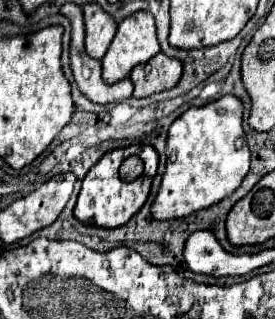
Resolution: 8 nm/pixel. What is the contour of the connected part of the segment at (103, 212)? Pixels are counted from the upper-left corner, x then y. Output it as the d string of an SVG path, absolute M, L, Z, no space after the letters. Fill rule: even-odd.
M136 143L136 145L128 145L128 147L122 147L122 149L108 151L96 165L92 165L92 169L86 173L86 177L82 181L82 189L80 189L76 207L74 207L76 219L80 219L84 225L96 225L96 227L106 227L106 229L122 227L146 203L150 187L152 187L152 179L156 175L156 169L158 169L158 153L152 145ZM130 155L138 155L144 161L144 169L150 169L150 171L142 173L132 183L124 183L118 175L118 167Z

